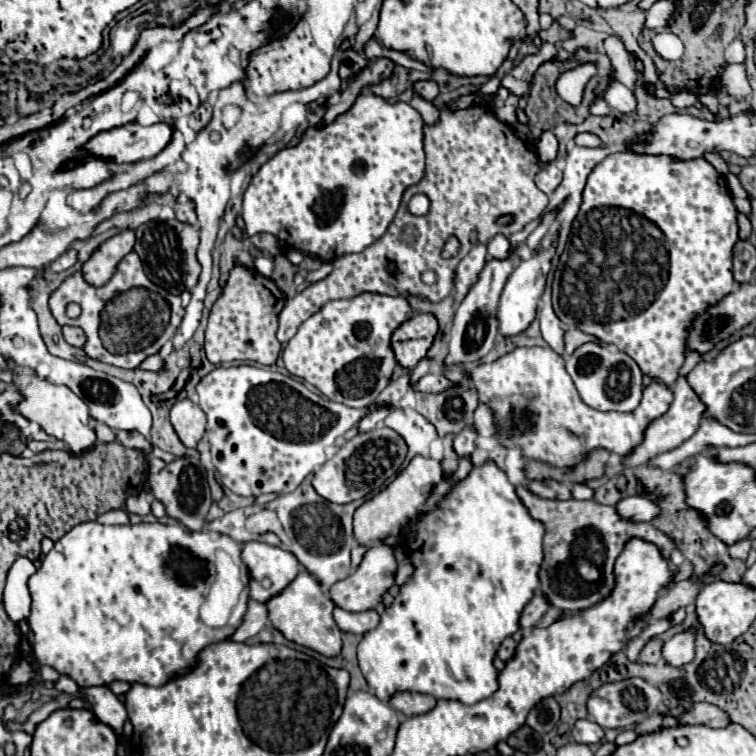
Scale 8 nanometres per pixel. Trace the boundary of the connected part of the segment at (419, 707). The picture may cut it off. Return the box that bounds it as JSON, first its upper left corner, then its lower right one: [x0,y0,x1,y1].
[389,691,437,717]

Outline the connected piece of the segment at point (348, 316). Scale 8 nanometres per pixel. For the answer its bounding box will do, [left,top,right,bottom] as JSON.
[283,293,411,407]

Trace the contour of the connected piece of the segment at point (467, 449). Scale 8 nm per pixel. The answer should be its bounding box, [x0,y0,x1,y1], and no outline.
[453,427,477,457]

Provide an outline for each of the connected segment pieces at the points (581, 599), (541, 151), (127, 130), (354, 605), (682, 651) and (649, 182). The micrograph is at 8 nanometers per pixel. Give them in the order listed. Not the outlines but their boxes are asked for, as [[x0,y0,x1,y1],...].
[[517,485,673,611],[535,138,557,163],[83,123,171,165],[329,543,397,611],[663,631,695,667],[565,151,739,387]]

